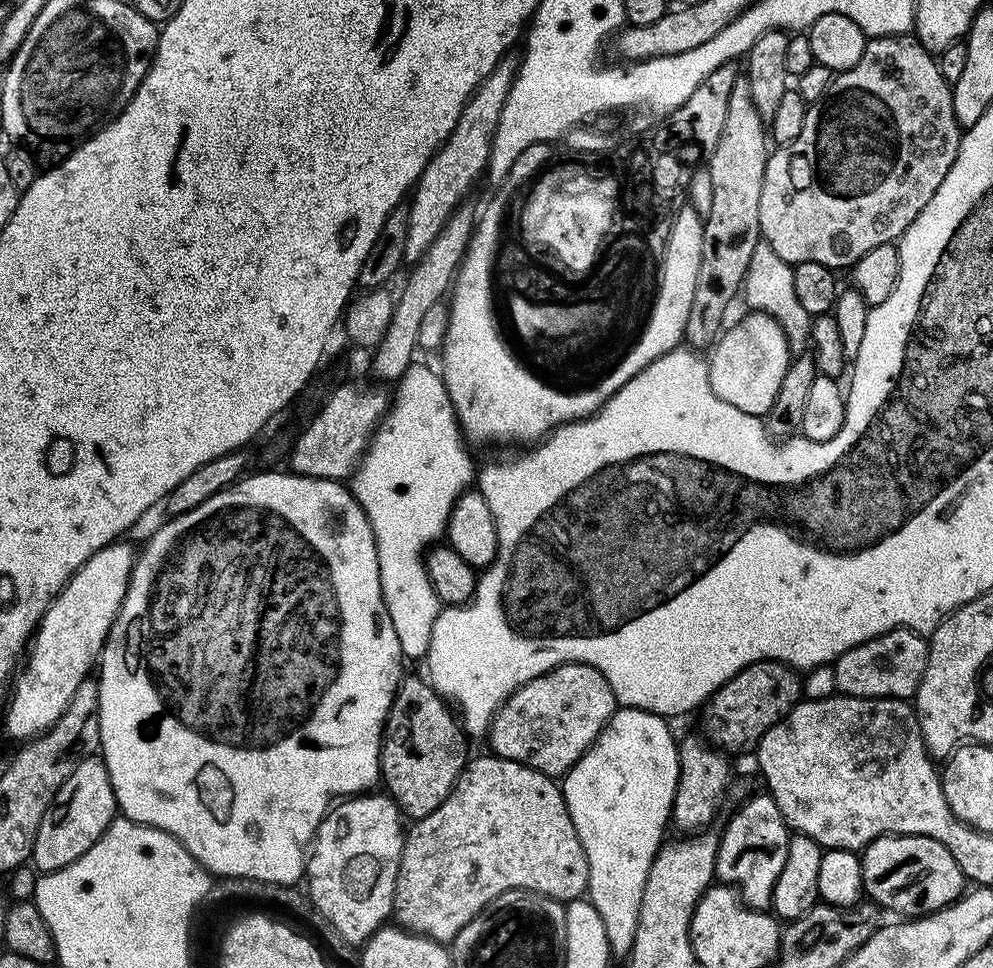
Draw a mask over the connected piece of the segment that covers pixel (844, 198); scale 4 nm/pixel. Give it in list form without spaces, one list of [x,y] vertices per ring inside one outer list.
[[[915,35],[877,36],[865,43],[862,58],[856,65],[839,73],[828,86],[824,96],[807,105],[801,133],[789,144],[777,147],[769,155],[765,164],[765,176],[762,178],[762,192],[758,207],[760,234],[763,243],[768,244],[770,250],[778,254],[778,258],[782,258],[793,266],[804,262],[814,262],[821,263],[822,266],[831,270],[839,270],[838,268],[848,270],[876,246],[899,241],[904,231],[916,221],[918,214],[926,210],[926,202],[934,198],[938,186],[942,186],[942,178],[950,174],[950,166],[954,166],[958,158],[962,135],[960,124],[954,118],[952,84],[944,77],[944,72],[936,65],[936,60],[937,57],[922,47]]]

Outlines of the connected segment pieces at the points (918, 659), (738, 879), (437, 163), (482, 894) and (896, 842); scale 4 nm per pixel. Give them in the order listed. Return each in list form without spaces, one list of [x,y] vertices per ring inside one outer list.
[[[896,628],[836,657],[836,687],[845,696],[864,696],[868,700],[912,698],[922,682],[922,674],[926,674],[927,661],[928,640],[911,628]]]
[[[767,794],[752,796],[728,820],[724,832],[720,836],[720,847],[716,849],[715,879],[736,889],[741,900],[750,908],[768,910],[772,907],[774,886],[778,882],[778,874],[782,874],[782,866],[786,866],[786,850],[790,829],[784,823],[782,814],[774,802],[774,798]]]
[[[505,58],[495,70],[476,87],[476,92],[466,102],[450,138],[432,156],[432,161],[420,175],[410,196],[409,232],[406,234],[404,259],[417,262],[425,250],[436,241],[446,222],[461,204],[465,203],[468,191],[476,184],[479,176],[485,175],[488,160],[492,156],[492,146],[496,138],[496,127],[500,124],[506,98],[516,80],[517,61]]]
[[[487,754],[469,759],[464,765],[464,773],[452,787],[452,792],[434,814],[426,814],[426,818],[415,821],[412,830],[407,833],[404,841],[404,853],[401,855],[400,872],[397,874],[394,920],[399,927],[416,933],[419,936],[441,942],[455,941],[456,935],[467,926],[475,916],[481,915],[500,895],[515,893],[517,890],[534,892],[547,896],[557,902],[579,900],[588,891],[588,859],[582,850],[582,842],[578,838],[578,830],[574,830],[574,822],[570,818],[570,810],[564,801],[561,785],[553,777],[542,774],[525,764],[507,760],[495,754]]]
[[[879,836],[860,856],[864,896],[881,909],[889,908],[900,918],[919,918],[955,904],[966,891],[966,877],[954,862],[954,854],[925,836]]]

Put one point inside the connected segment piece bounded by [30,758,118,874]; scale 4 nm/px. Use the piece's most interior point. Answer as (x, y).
(87, 801)

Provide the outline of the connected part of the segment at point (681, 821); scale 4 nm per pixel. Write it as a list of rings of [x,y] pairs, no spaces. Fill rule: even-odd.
[[[696,736],[681,739],[678,744],[680,777],[676,783],[670,820],[673,825],[677,824],[684,834],[699,833],[711,825],[708,823],[715,818],[716,811],[728,792],[728,783],[732,780],[732,768],[728,765],[729,757],[720,749],[712,747],[707,740]]]

